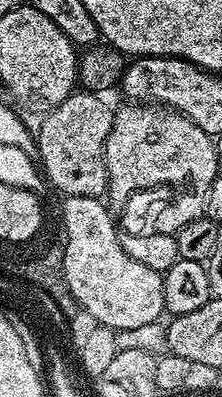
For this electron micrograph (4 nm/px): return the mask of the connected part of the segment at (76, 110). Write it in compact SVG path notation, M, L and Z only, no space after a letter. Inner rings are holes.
M73 92L66 100L51 107L35 135L38 162L49 183L61 190L61 195L95 198L108 188L106 172L106 140L112 127L113 107L103 102L96 92ZM52 181L52 182L51 182Z

